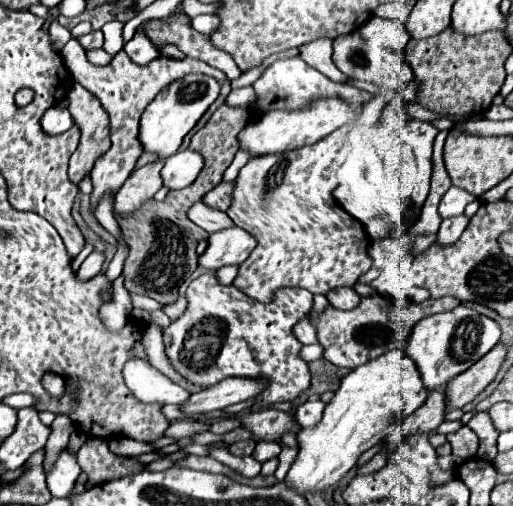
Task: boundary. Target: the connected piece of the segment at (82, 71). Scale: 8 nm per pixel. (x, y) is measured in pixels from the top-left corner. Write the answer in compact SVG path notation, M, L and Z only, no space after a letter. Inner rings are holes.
M70 39L64 49L62 49L62 59L64 65L68 67L68 71L72 73L72 77L84 87L88 89L100 103L102 109L108 113L110 119L110 141L112 147L96 161L94 169L92 169L92 207L96 207L98 199L110 191L110 189L120 189L122 183L128 179L128 175L134 171L134 165L138 161L138 157L142 155L142 143L138 143L138 127L140 127L140 115L144 113L144 109L148 107L148 103L172 81L188 75L188 73L206 73L214 79L218 79L220 83L226 79L218 69L184 57L184 59L173 59L159 56L148 65L136 65L124 50L116 54L112 61L104 67L96 67L92 65L86 55L84 49L80 47L80 43L76 39Z

